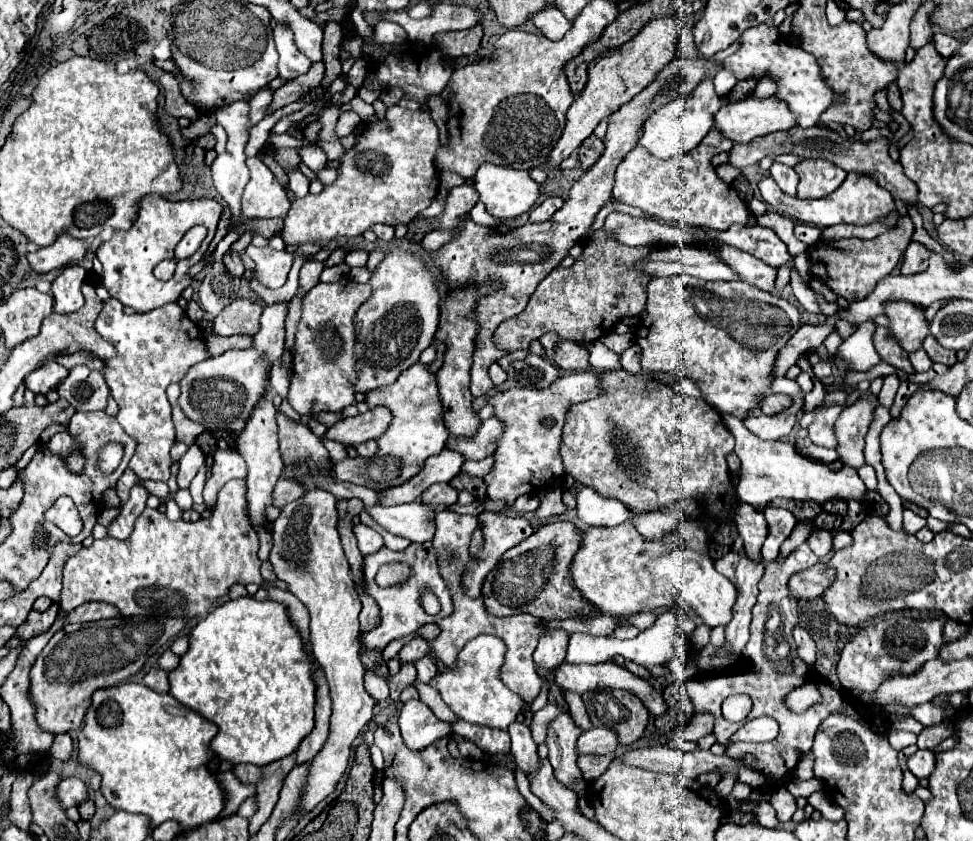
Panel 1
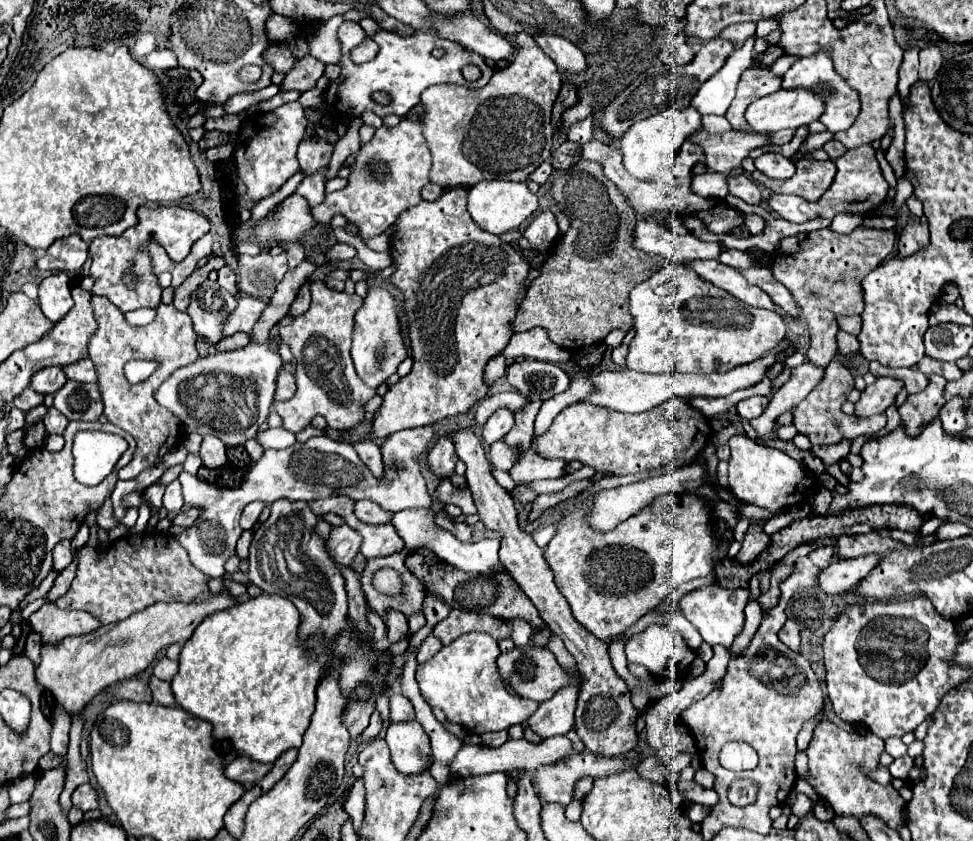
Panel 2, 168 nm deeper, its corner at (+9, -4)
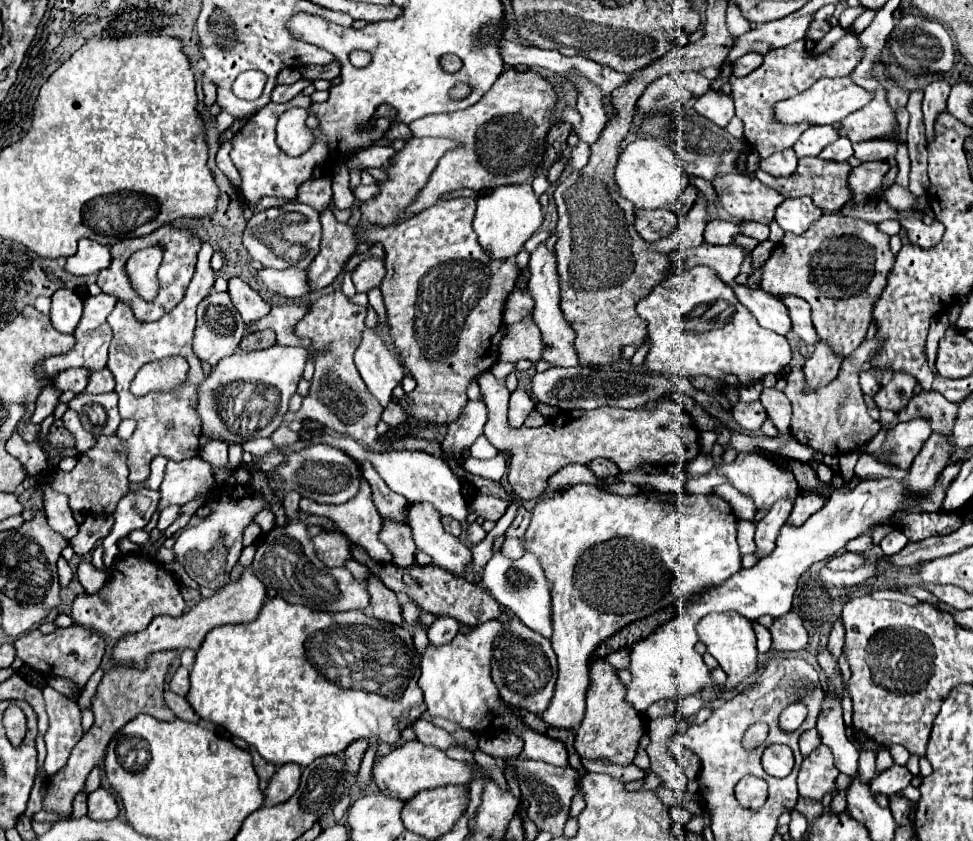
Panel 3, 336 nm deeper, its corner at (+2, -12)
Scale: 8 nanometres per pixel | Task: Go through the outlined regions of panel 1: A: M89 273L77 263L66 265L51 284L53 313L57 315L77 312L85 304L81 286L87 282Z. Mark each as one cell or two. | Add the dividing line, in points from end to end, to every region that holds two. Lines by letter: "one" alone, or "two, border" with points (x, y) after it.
A: one

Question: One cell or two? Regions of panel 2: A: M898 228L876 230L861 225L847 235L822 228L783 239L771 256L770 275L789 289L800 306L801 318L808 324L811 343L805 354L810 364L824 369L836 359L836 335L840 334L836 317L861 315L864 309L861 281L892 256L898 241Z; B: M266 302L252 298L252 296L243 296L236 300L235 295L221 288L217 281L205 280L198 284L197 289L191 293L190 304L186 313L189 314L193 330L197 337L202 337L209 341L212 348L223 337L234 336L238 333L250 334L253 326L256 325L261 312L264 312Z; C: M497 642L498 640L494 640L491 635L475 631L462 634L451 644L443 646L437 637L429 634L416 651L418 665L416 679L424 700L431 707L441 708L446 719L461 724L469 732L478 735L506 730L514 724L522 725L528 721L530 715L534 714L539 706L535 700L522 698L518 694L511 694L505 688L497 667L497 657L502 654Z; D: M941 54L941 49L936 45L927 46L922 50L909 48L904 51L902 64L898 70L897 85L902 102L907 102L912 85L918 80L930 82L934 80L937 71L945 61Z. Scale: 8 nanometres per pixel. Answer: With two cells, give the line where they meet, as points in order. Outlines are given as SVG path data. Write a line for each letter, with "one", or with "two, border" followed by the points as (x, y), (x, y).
A: one
B: two, border (238, 300), (221, 325), (221, 334), (223, 336)
C: two, border (443, 647), (430, 658), (418, 665)
D: two, border (920, 50), (917, 55), (919, 60), (917, 75), (919, 79)

